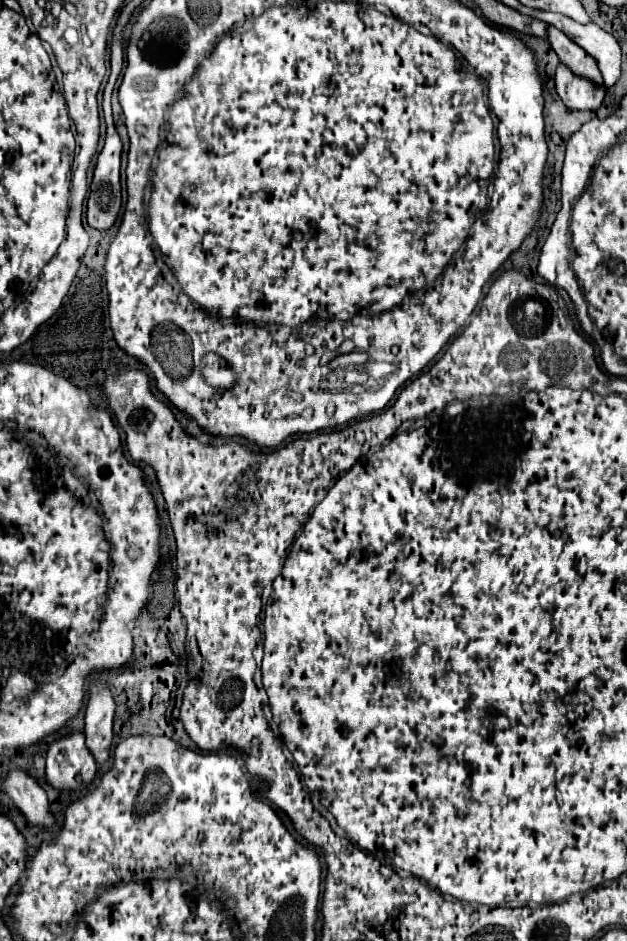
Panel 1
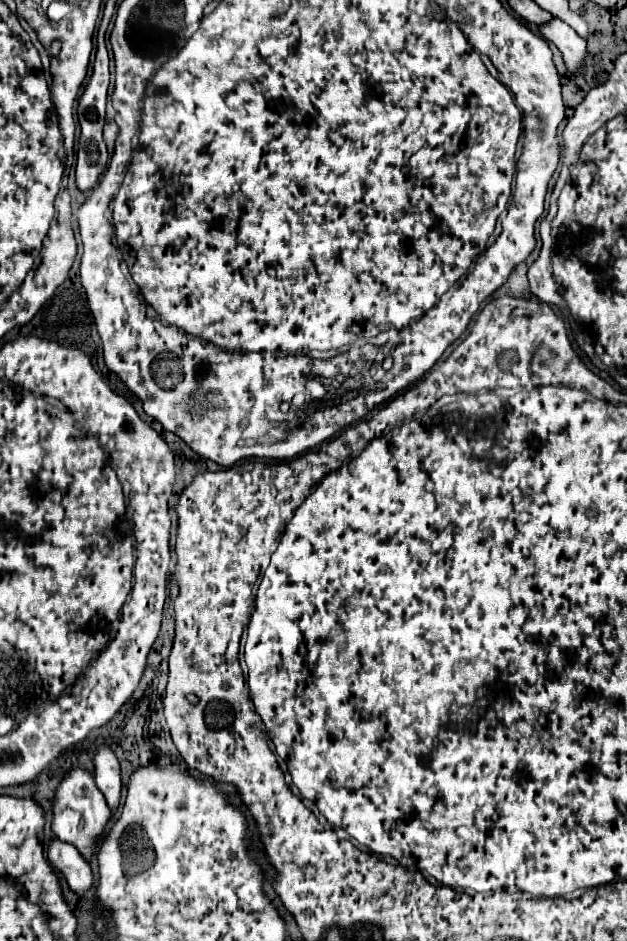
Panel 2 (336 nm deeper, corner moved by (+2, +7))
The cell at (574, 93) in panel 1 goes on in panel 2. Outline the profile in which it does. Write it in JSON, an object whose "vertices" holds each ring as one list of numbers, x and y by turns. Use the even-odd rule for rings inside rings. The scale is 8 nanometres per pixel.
{"vertices":[[554,18,550,24,540,28,542,36,550,42,556,44,556,48,562,52,564,64,566,64,566,74,570,78,578,76,584,68,586,60,586,40,582,40,568,24,562,24,562,20]]}

